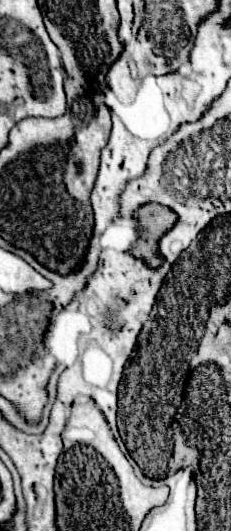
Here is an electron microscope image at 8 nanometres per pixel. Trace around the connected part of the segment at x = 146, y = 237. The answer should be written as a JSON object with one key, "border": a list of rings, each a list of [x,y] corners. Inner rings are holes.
{"border":[[[143,204],[135,210],[133,216],[139,224],[137,226],[139,238],[135,240],[131,254],[141,256],[141,258],[149,258],[153,262],[155,242],[157,242],[157,238],[161,238],[161,234],[165,230],[169,230],[169,226],[173,226],[175,214],[161,204]]]}

